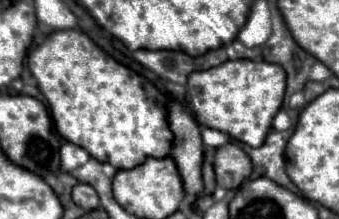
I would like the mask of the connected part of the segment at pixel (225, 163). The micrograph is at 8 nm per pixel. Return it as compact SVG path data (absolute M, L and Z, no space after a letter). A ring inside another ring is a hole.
M225 144L217 148L215 154L215 174L217 186L227 190L237 190L239 184L253 172L251 158L235 144Z

